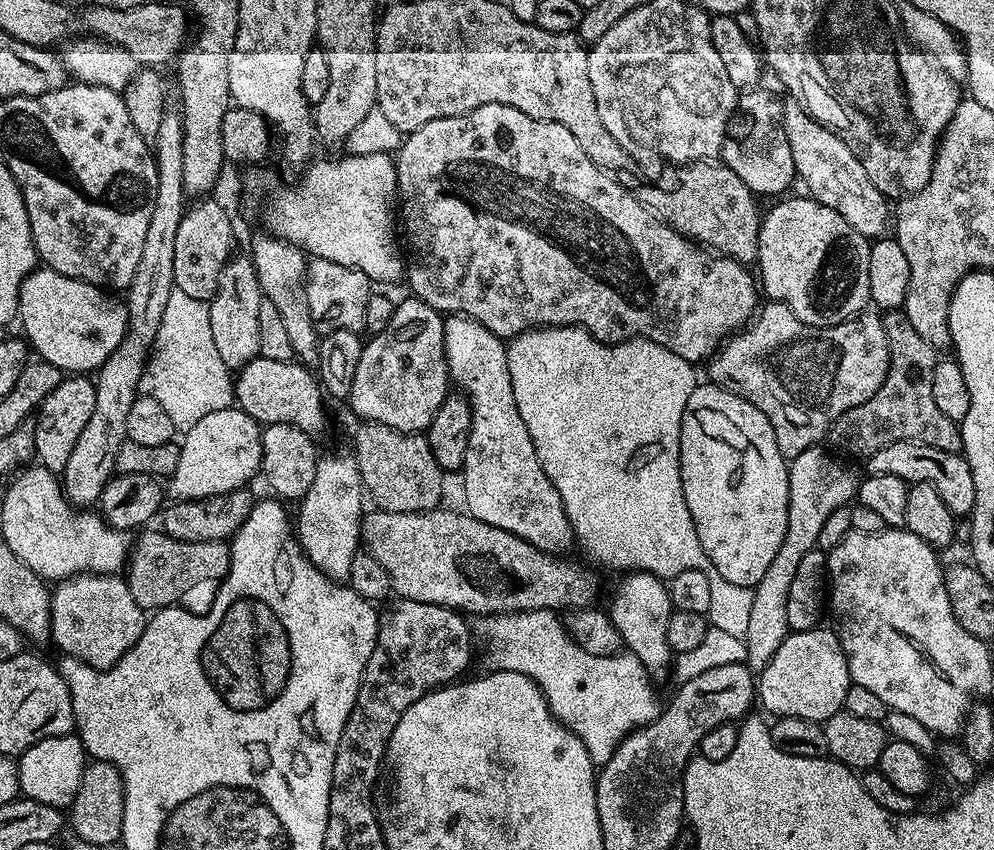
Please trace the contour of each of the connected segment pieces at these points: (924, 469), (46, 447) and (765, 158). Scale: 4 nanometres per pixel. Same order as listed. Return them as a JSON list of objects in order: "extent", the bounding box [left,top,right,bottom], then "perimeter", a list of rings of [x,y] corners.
[{"extent":[866,442,974,518],"perimeter":[[[894,442],[894,446],[886,446],[878,450],[878,454],[867,457],[866,464],[867,471],[873,476],[894,474],[909,482],[930,482],[930,486],[938,490],[942,502],[946,502],[948,509],[957,518],[967,517],[974,506],[974,474],[960,452],[934,450],[934,446],[914,442]]]},{"extent":[32,374,96,474],"perimeter":[[[72,374],[61,379],[60,385],[41,402],[32,428],[36,447],[35,459],[39,467],[57,474],[63,473],[66,461],[70,459],[70,454],[82,435],[82,429],[86,427],[86,421],[94,410],[95,393],[96,385],[87,375]]]},{"extent":[723,86,797,198],"perimeter":[[[757,86],[751,90],[744,90],[739,93],[738,107],[734,115],[738,117],[740,120],[740,126],[738,126],[738,130],[740,130],[740,132],[738,132],[738,138],[734,140],[734,146],[728,146],[727,148],[725,148],[723,164],[726,167],[729,167],[730,170],[732,170],[734,173],[738,174],[738,177],[741,178],[742,182],[744,182],[745,185],[749,187],[750,191],[752,191],[752,193],[755,193],[757,197],[762,198],[762,196],[776,196],[776,195],[777,195],[776,197],[779,197],[781,194],[784,194],[784,193],[779,194],[779,192],[786,191],[787,188],[791,186],[792,180],[794,184],[794,181],[797,179],[796,167],[794,166],[794,158],[790,154],[790,141],[788,141],[786,138],[786,126],[784,125],[784,100],[781,99],[781,97],[778,98],[776,96],[771,96],[770,93],[763,92],[762,89],[763,87]]]}]

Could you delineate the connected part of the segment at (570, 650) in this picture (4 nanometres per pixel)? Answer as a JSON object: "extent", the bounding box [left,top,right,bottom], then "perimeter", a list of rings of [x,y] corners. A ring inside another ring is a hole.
{"extent":[483,608,658,766],"perimeter":[[[536,608],[533,612],[503,612],[497,616],[483,617],[488,631],[488,665],[492,670],[514,670],[526,674],[542,690],[548,709],[575,734],[580,736],[590,754],[592,763],[601,766],[615,752],[624,739],[636,728],[645,727],[658,715],[654,681],[637,656],[621,650],[615,656],[586,654],[575,644],[566,631],[566,624],[555,611]]]}

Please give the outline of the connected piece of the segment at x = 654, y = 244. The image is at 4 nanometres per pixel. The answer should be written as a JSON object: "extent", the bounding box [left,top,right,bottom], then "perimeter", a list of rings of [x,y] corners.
{"extent":[394,104,758,366],"perimeter":[[[487,104],[486,106],[478,106],[474,110],[470,110],[461,116],[454,118],[434,118],[430,122],[426,122],[426,126],[418,126],[418,130],[407,133],[403,137],[402,143],[394,153],[396,162],[396,190],[398,193],[398,212],[402,217],[402,232],[408,235],[408,244],[406,240],[406,248],[412,251],[412,257],[409,255],[406,260],[406,284],[412,287],[411,295],[415,299],[426,302],[426,306],[430,306],[434,311],[441,314],[459,314],[461,316],[469,316],[478,322],[482,322],[482,326],[486,326],[486,330],[490,330],[499,336],[501,340],[507,342],[513,336],[521,336],[523,332],[527,332],[530,328],[585,328],[594,338],[604,341],[605,344],[620,344],[623,340],[631,340],[635,338],[643,338],[658,342],[658,346],[666,346],[666,350],[674,350],[674,354],[678,354],[678,358],[688,361],[689,364],[696,366],[701,362],[707,361],[709,358],[716,355],[721,344],[729,339],[733,334],[741,331],[751,321],[752,317],[758,311],[758,303],[756,304],[756,292],[758,296],[758,280],[755,275],[752,276],[747,267],[736,260],[732,260],[728,256],[719,255],[708,248],[696,243],[693,239],[689,239],[680,232],[676,232],[670,225],[664,223],[655,213],[644,207],[642,202],[633,195],[627,194],[627,190],[623,183],[613,173],[604,171],[599,168],[594,162],[590,162],[590,158],[586,158],[586,150],[582,150],[582,146],[578,146],[577,140],[574,139],[574,134],[570,134],[570,130],[566,130],[566,126],[562,126],[558,122],[546,122],[545,120],[535,120],[526,114],[522,114],[522,110],[514,110],[514,106],[502,106],[501,104]]]}

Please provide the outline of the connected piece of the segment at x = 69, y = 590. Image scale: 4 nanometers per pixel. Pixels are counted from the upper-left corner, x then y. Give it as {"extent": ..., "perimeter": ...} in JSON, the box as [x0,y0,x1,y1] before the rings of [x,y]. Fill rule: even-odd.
{"extent":[50,574,146,668],"perimeter":[[[77,574],[70,580],[61,580],[51,589],[50,622],[51,643],[56,643],[63,655],[73,656],[94,668],[114,666],[142,638],[146,610],[134,602],[127,579],[120,574]]]}

